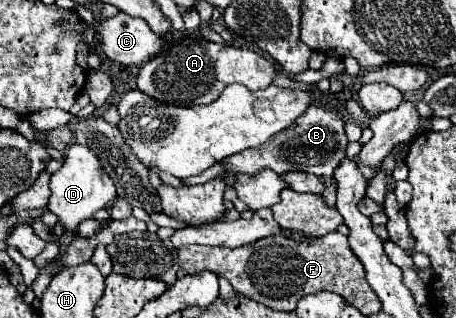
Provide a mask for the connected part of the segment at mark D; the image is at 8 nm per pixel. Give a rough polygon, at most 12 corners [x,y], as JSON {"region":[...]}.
{"region":[[66,149],[48,209],[68,231],[108,207],[116,187],[98,155]]}

